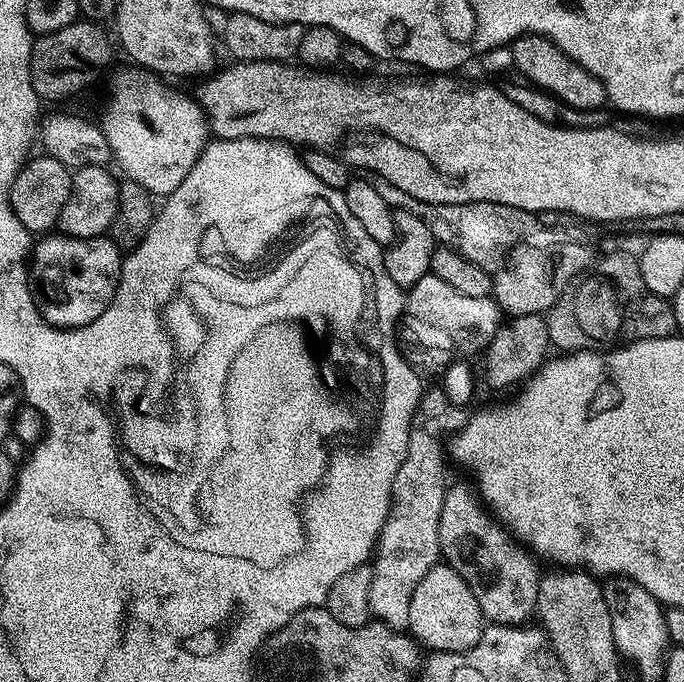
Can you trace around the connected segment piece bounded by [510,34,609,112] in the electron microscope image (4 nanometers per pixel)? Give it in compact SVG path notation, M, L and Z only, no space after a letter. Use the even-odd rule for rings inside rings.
M525 34L512 41L510 47L515 71L520 71L529 85L543 89L549 96L555 97L561 105L569 109L577 108L580 112L592 112L595 108L609 103L602 81L594 78L590 70L570 59L555 42L547 40L545 36Z

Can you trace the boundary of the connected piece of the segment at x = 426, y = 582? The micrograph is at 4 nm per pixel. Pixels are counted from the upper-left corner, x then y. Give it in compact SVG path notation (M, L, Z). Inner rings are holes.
M437 562L414 590L414 598L410 598L410 622L407 631L413 640L433 653L465 652L480 640L486 621L478 606L478 598L474 598L474 590L449 564Z

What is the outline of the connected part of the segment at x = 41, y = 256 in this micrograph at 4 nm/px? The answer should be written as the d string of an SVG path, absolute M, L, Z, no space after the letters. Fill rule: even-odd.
M48 234L35 241L30 253L30 283L41 314L58 328L81 328L98 318L114 298L120 281L121 249L107 235L94 238L74 238Z

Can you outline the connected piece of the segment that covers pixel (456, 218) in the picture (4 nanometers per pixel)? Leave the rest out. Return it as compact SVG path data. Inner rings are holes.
M364 172L363 180L370 182L382 198L392 205L393 209L401 208L426 222L430 234L435 238L437 245L453 248L462 254L474 266L482 266L489 274L495 274L504 267L512 249L522 243L540 244L545 239L544 224L535 212L518 210L518 206L502 206L498 202L470 202L469 204L427 204L418 198L410 198L410 194L402 194L398 186L386 182L373 172Z

